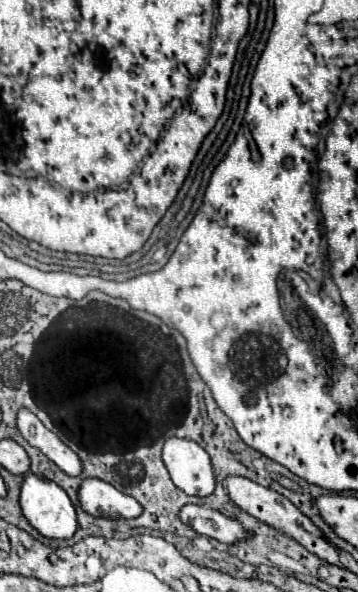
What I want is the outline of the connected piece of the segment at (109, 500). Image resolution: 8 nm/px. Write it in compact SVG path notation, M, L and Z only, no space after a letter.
M86 479L78 491L82 511L106 519L130 519L142 513L140 503L102 479Z

